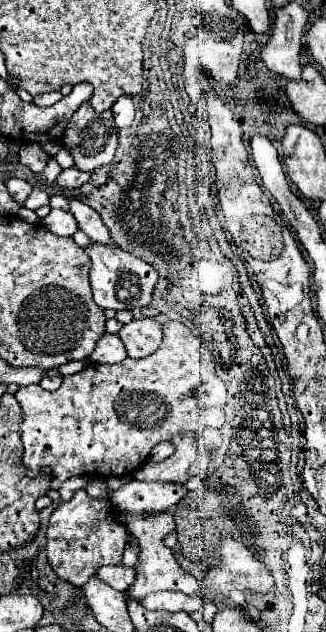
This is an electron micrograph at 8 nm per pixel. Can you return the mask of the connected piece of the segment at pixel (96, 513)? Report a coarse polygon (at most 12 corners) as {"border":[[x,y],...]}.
{"border":[[84,489],[48,525],[48,563],[82,587],[118,565],[128,531],[109,496]]}

